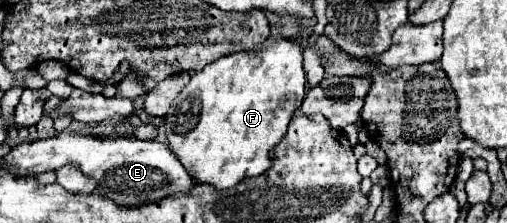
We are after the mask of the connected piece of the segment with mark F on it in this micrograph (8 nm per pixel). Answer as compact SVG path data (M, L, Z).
M270 35L260 49L252 53L232 53L198 71L182 93L174 99L168 115L168 143L190 175L216 189L230 189L244 177L254 177L270 167L270 151L284 137L290 117L300 109L306 91L306 73L302 67L302 47L282 35Z

